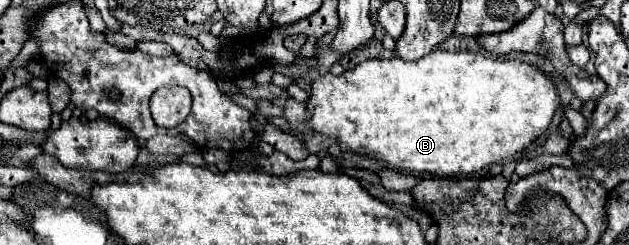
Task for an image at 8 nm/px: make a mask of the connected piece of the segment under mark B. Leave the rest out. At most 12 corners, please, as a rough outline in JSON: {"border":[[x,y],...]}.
{"border":[[433,50],[323,74],[311,130],[407,174],[541,136],[537,68]]}

